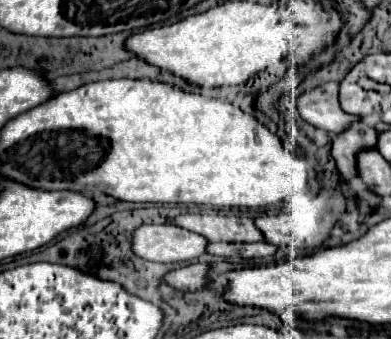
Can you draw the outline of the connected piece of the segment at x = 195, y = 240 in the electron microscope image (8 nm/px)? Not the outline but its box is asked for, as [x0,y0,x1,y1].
[133,224,207,262]

